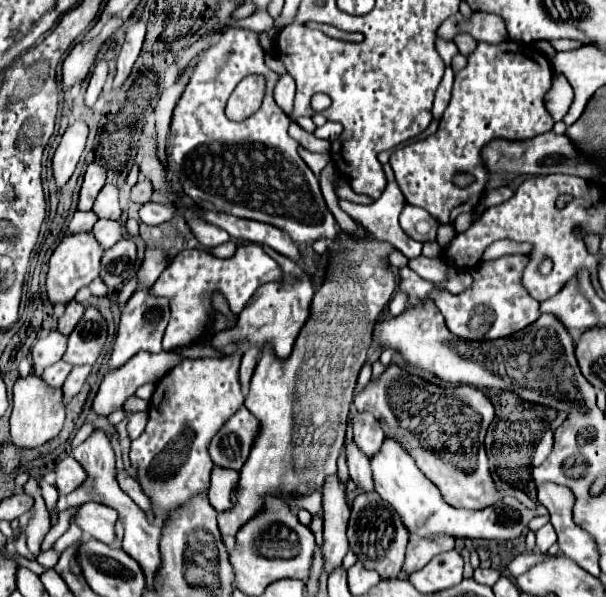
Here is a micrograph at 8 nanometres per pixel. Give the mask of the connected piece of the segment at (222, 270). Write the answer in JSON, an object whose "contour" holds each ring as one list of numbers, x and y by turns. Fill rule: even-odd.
{"contour":[[257,243,239,245,235,255,229,259,217,259,205,249,181,251,149,289,149,295,165,297,171,307,171,319,163,337,163,351,201,345,201,341,211,333,211,323,217,313,211,299,215,293,221,293,231,311,239,315,251,295,265,283,283,283,283,271]]}

